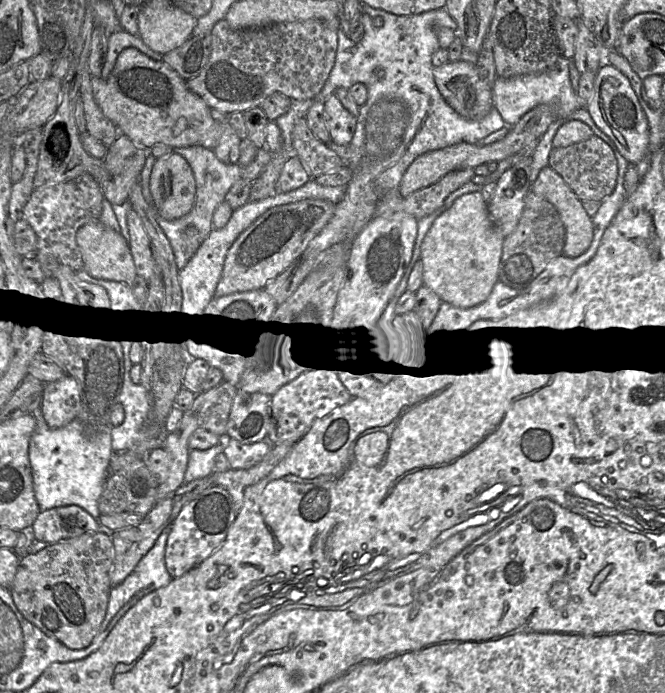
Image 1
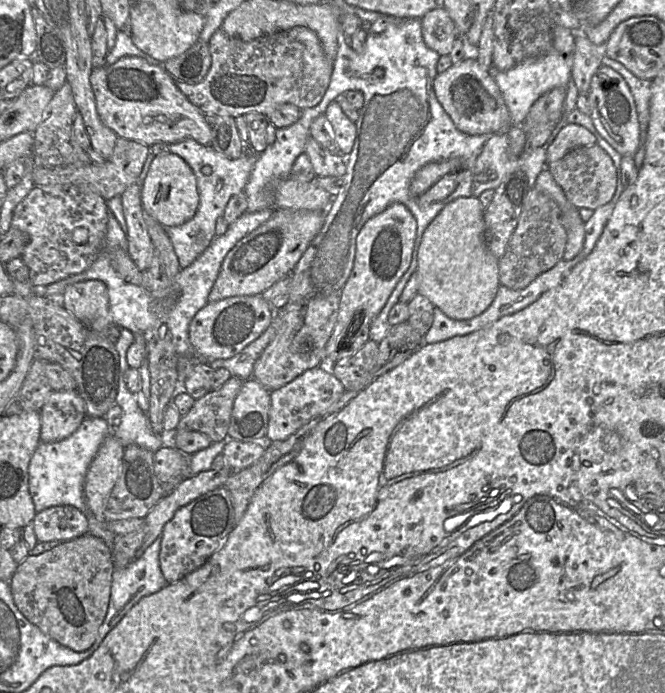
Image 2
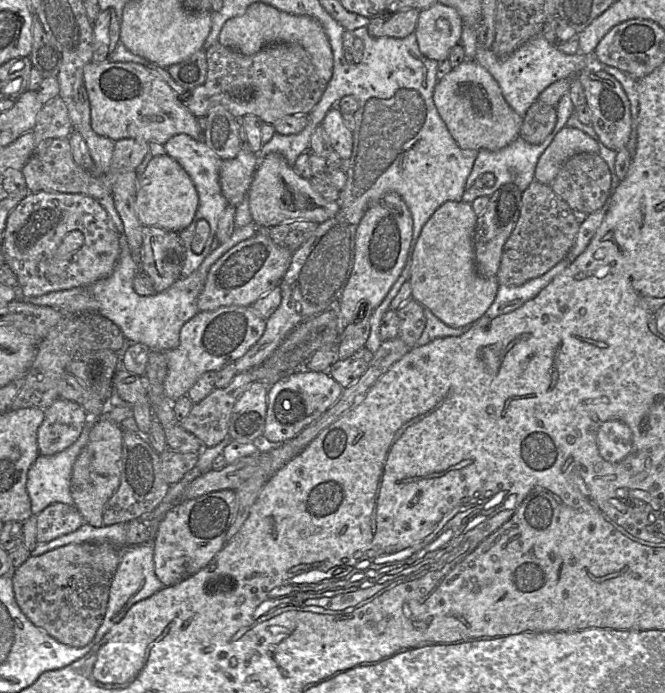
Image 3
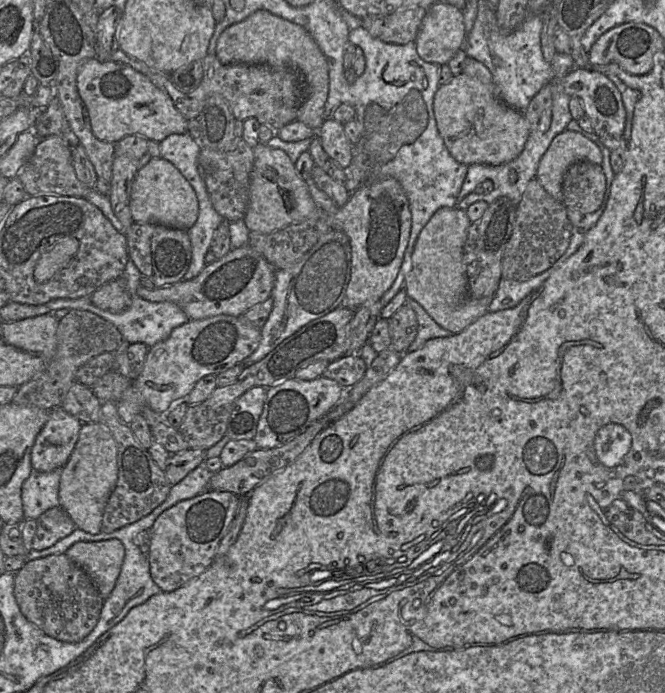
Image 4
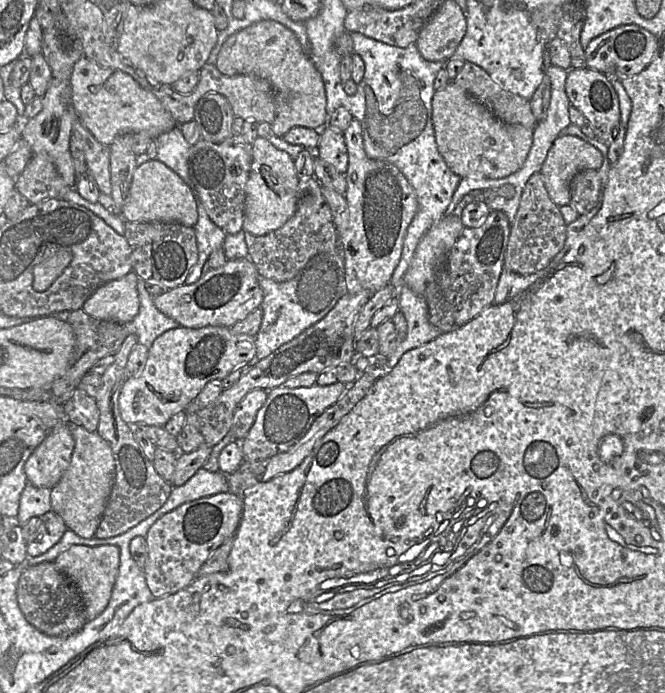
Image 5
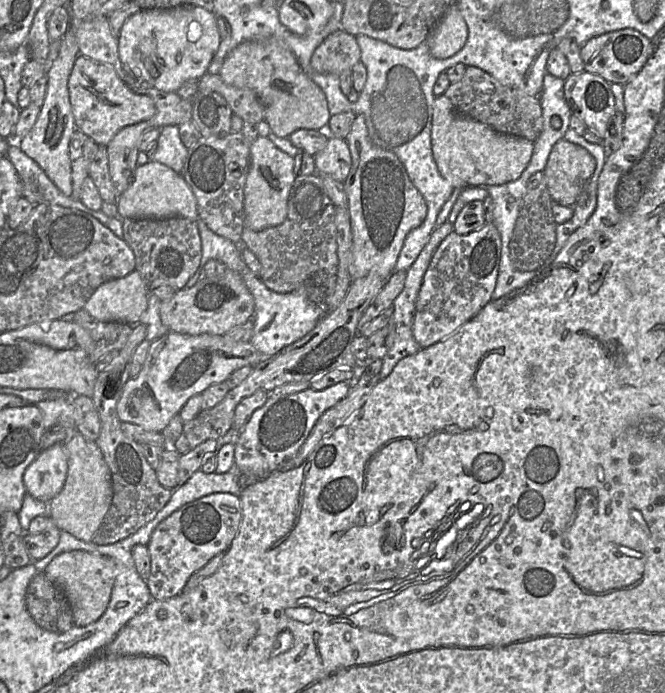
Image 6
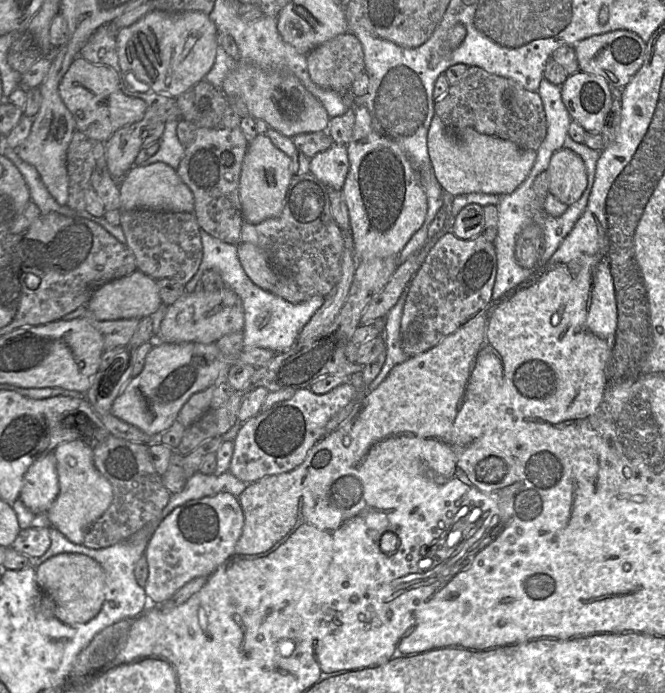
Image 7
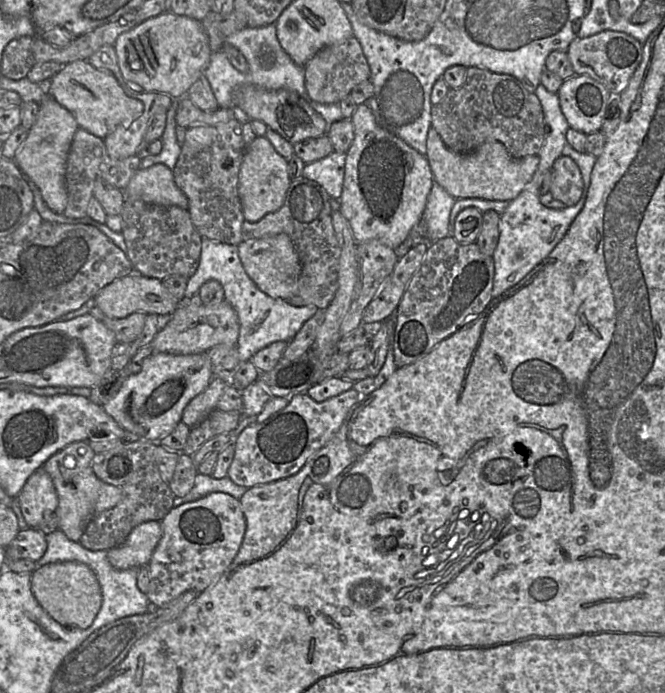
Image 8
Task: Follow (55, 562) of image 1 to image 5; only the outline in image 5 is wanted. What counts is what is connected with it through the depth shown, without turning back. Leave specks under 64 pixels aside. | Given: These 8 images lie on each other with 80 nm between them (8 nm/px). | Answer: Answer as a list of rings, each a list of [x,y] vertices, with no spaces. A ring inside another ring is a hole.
[[[42,562],[27,567],[19,578],[16,593],[26,620],[44,634],[68,637],[80,631],[88,622],[79,590],[53,562]]]

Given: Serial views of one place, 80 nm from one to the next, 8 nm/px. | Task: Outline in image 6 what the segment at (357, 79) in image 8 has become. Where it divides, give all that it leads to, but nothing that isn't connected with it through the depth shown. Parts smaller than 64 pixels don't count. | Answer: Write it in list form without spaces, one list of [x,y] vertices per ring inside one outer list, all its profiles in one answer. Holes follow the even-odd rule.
[[[340,28],[315,49],[310,63],[318,73],[340,76],[346,71],[352,71],[360,60],[361,50],[356,37]]]

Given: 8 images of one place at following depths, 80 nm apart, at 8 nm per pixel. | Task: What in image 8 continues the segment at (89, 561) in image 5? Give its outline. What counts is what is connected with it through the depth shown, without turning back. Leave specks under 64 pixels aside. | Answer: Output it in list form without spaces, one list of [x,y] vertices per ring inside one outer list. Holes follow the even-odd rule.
[[[67,561],[37,566],[31,573],[30,584],[37,602],[62,626],[86,629],[100,609],[102,596],[99,582],[93,570],[84,563]]]

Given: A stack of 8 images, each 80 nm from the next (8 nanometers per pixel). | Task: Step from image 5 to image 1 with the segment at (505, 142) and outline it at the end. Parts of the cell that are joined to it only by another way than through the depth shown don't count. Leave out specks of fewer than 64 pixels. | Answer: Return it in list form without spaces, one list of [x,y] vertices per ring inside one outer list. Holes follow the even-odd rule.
[[[448,61],[434,67],[433,74],[442,97],[462,117],[479,120],[494,106],[492,87],[479,77],[476,65]]]

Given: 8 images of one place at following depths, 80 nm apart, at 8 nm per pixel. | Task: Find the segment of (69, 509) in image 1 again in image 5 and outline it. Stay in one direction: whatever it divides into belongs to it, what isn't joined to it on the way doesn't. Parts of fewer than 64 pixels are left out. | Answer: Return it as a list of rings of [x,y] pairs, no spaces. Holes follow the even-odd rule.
[[[52,510],[40,516],[40,519],[41,523],[35,538],[27,543],[27,554],[29,557],[44,554],[60,541],[68,529],[63,519]]]

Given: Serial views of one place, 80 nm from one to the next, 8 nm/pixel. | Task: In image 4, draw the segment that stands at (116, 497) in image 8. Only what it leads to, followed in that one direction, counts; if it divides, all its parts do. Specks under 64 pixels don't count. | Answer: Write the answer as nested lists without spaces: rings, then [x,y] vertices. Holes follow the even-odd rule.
[[[100,422],[82,423],[78,440],[61,471],[59,506],[71,517],[78,529],[90,534],[101,532],[101,522],[106,503],[114,490],[118,478],[117,445],[110,431]]]

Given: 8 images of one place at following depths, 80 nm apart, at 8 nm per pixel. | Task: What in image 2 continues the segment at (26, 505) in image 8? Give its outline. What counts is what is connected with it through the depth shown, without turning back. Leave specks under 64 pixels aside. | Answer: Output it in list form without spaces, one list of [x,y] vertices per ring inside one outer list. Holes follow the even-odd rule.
[[[52,390],[41,408],[40,441],[53,443],[74,433],[87,417],[83,399],[76,390]]]

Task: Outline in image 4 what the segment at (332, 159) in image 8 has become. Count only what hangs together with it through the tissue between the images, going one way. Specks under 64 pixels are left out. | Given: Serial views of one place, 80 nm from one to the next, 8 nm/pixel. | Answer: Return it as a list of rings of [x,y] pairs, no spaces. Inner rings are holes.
[[[332,117],[326,118],[317,132],[325,152],[343,169],[347,169],[353,157],[353,146],[349,142],[344,125]]]

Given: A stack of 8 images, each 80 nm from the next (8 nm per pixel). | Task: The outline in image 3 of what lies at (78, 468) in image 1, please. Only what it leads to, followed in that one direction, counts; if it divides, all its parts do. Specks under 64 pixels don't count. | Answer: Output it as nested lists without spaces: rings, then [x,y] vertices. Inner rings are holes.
[[[88,419],[80,436],[71,446],[54,455],[46,456],[39,454],[29,468],[26,489],[31,502],[32,517],[35,517],[53,503],[73,505],[73,498],[70,491],[72,469],[76,458],[88,443],[92,420]]]

